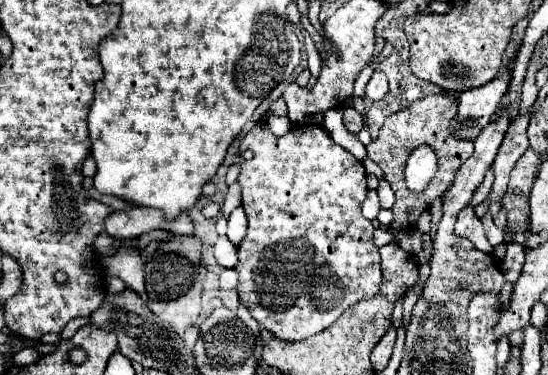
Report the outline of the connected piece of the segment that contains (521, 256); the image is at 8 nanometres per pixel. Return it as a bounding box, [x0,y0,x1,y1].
[501,243,525,283]

